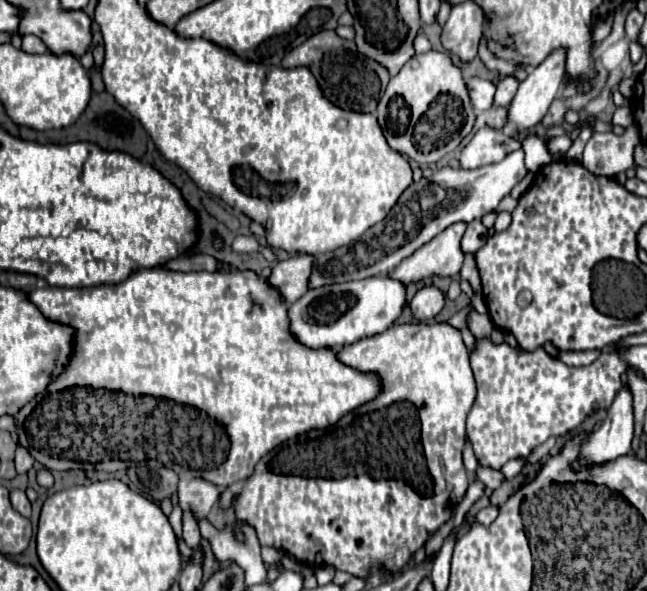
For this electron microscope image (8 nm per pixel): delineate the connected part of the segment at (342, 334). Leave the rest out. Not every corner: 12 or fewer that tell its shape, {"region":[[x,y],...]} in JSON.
{"region":[[372,276],[312,288],[288,306],[308,348],[388,330],[406,286]]}

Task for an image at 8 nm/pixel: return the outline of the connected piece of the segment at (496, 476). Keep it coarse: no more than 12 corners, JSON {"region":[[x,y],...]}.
{"region":[[478,468],[478,480],[496,490],[504,476],[494,468]]}

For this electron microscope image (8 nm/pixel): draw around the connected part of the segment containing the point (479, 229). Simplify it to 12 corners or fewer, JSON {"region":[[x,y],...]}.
{"region":[[480,220],[468,224],[462,252],[474,254],[488,240],[488,228]]}

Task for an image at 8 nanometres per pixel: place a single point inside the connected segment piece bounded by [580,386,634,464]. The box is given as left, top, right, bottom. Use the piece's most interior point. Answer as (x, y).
(613, 438)

